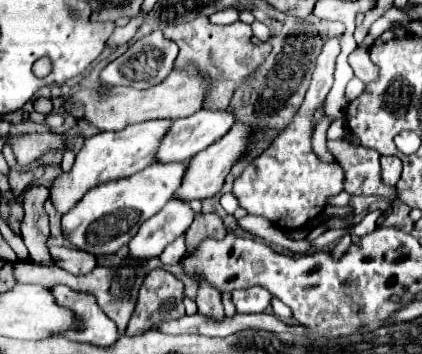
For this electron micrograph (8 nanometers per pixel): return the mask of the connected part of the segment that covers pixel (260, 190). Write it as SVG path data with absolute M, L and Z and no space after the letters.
M330 38L318 60L312 76L312 84L306 92L306 98L284 132L266 148L258 158L254 158L242 174L234 180L232 194L238 198L240 208L248 214L258 214L274 222L282 230L296 230L308 226L316 216L320 216L328 198L344 190L344 168L338 162L324 162L312 150L312 132L314 132L314 112L326 100L332 82L334 82L334 62L340 54L340 38Z

